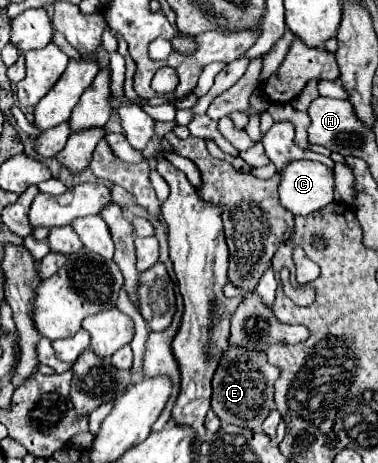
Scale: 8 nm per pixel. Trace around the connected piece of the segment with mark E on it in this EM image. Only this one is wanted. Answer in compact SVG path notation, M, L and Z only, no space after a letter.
M228 347L220 359L220 367L212 379L212 411L222 423L232 423L250 431L260 431L274 403L274 381L280 377L280 367L270 365L266 353L244 351L244 347Z

